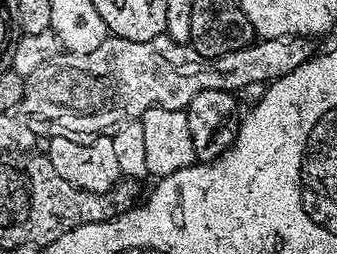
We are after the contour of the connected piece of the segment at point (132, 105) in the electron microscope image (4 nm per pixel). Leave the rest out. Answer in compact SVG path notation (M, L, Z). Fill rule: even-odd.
M165 33L152 40L139 42L108 36L104 44L92 46L86 54L59 52L52 56L52 60L44 60L44 64L40 64L36 72L25 75L20 114L25 125L38 136L102 136L110 132L113 126L118 128L129 123L129 118L141 119L143 112L153 106L185 110L192 96L196 96L196 92L201 90L239 92L245 86L261 87L263 84L275 82L280 76L288 76L288 72L300 68L300 64L309 62L314 57L314 42L315 39L310 36L263 38L219 58L201 58L193 46L172 40Z

